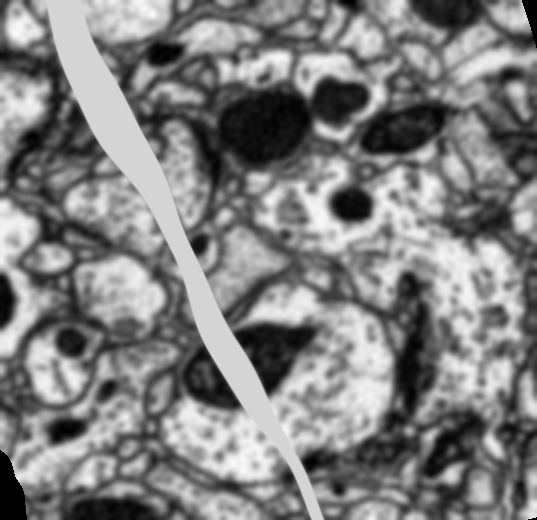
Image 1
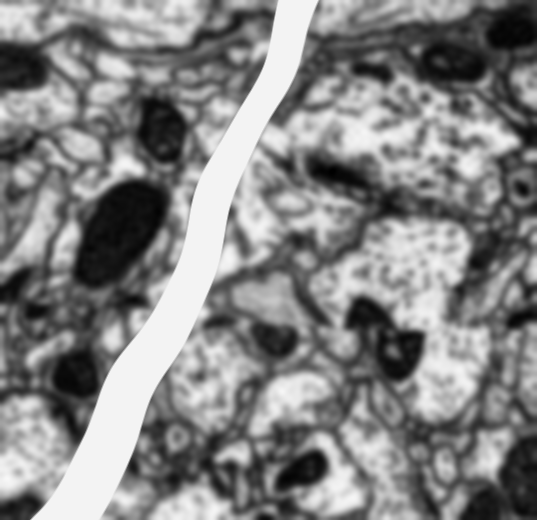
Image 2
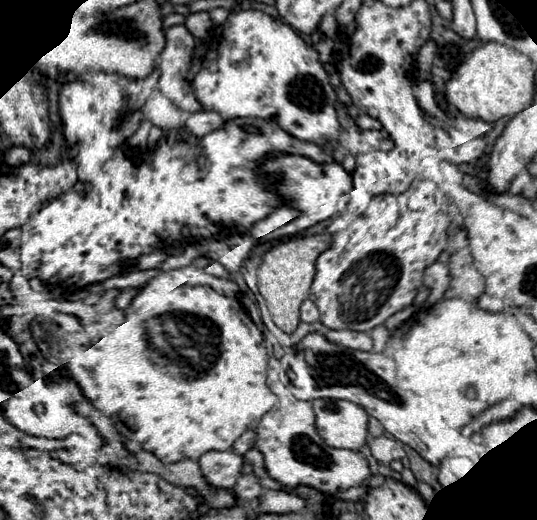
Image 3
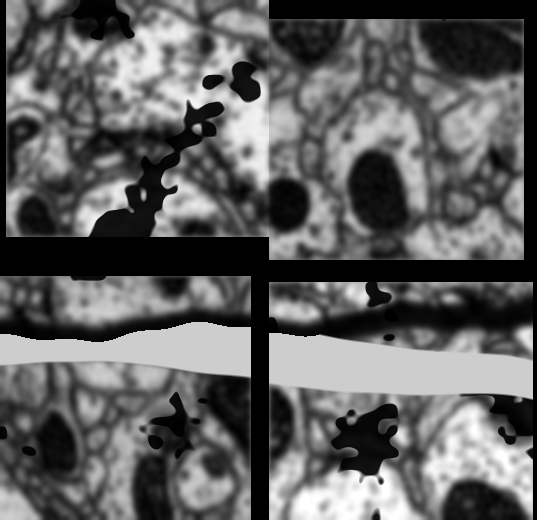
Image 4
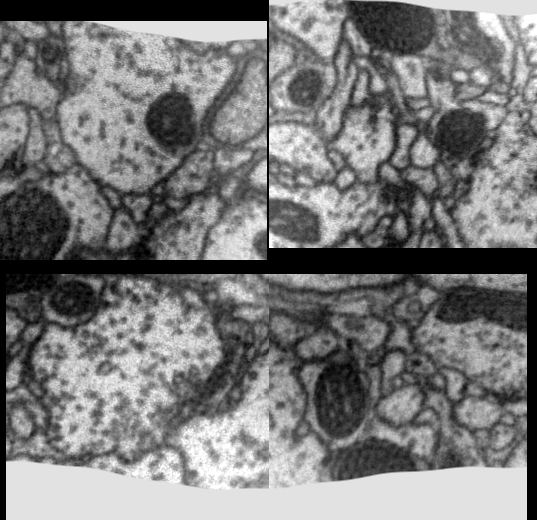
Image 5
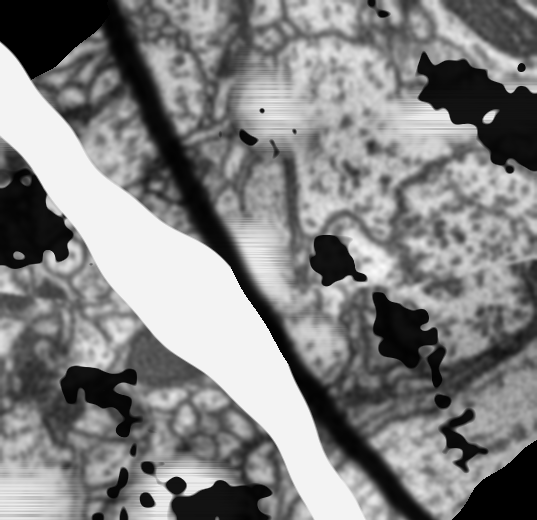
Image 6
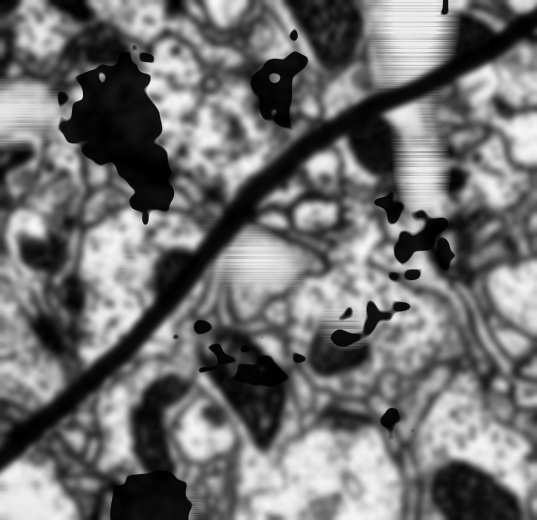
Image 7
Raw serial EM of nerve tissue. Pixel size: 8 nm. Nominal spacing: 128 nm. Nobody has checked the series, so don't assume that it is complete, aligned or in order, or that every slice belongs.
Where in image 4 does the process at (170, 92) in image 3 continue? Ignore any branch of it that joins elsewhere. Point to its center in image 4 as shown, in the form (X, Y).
(323, 91)

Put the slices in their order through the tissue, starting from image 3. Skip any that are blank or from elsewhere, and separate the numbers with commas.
3, 7, 4, 1, 2, 5, 6

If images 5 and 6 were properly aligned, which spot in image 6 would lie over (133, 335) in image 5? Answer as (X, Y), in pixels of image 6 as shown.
(477, 291)

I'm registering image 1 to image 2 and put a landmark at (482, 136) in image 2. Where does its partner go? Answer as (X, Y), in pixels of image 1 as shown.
(478, 406)

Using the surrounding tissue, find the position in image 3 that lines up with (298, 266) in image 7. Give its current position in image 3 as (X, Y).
(303, 263)

